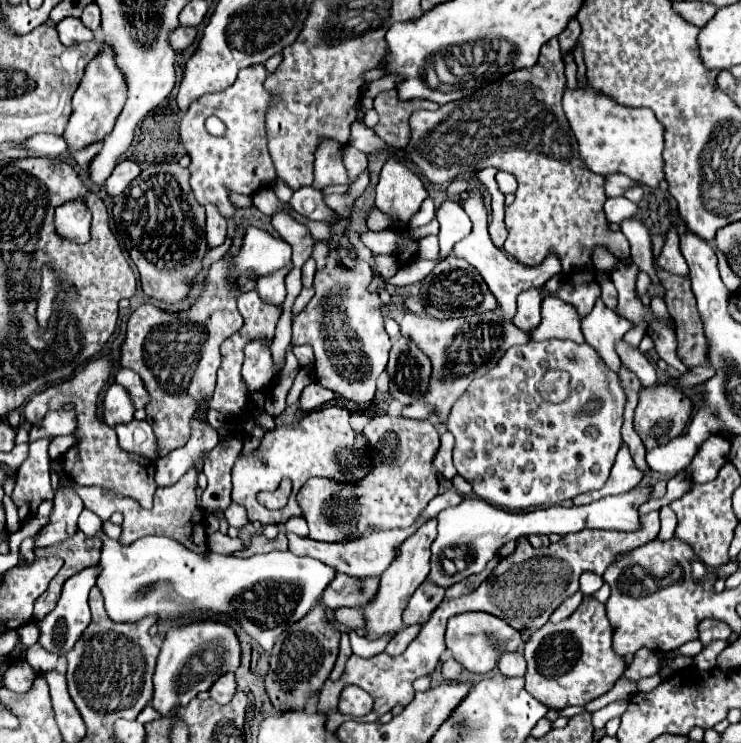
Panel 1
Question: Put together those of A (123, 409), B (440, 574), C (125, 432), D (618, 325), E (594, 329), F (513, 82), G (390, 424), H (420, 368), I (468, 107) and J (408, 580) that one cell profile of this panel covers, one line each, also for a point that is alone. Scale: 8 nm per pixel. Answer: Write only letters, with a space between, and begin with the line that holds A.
A
B
C
D E
F I
G
H
J

